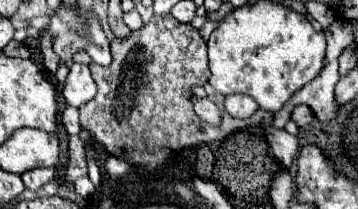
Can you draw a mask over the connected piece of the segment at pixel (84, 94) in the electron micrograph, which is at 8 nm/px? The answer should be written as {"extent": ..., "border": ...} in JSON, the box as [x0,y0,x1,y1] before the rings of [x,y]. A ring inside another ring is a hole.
{"extent":[62,64,96,108],"border":[[[72,64],[70,66],[70,74],[64,82],[62,88],[62,96],[66,98],[66,104],[78,108],[82,104],[86,104],[88,100],[92,100],[96,96],[96,84],[90,76],[90,68],[86,64]]]}

